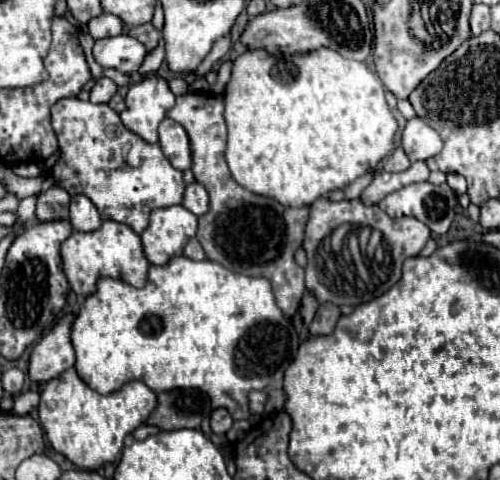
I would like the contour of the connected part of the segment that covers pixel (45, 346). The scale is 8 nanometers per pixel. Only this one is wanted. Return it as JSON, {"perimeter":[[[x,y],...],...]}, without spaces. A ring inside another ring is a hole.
{"perimeter":[[[67,314],[49,334],[41,338],[41,342],[33,346],[29,356],[31,382],[45,384],[75,364],[75,352],[71,346],[71,324],[73,314]]]}

